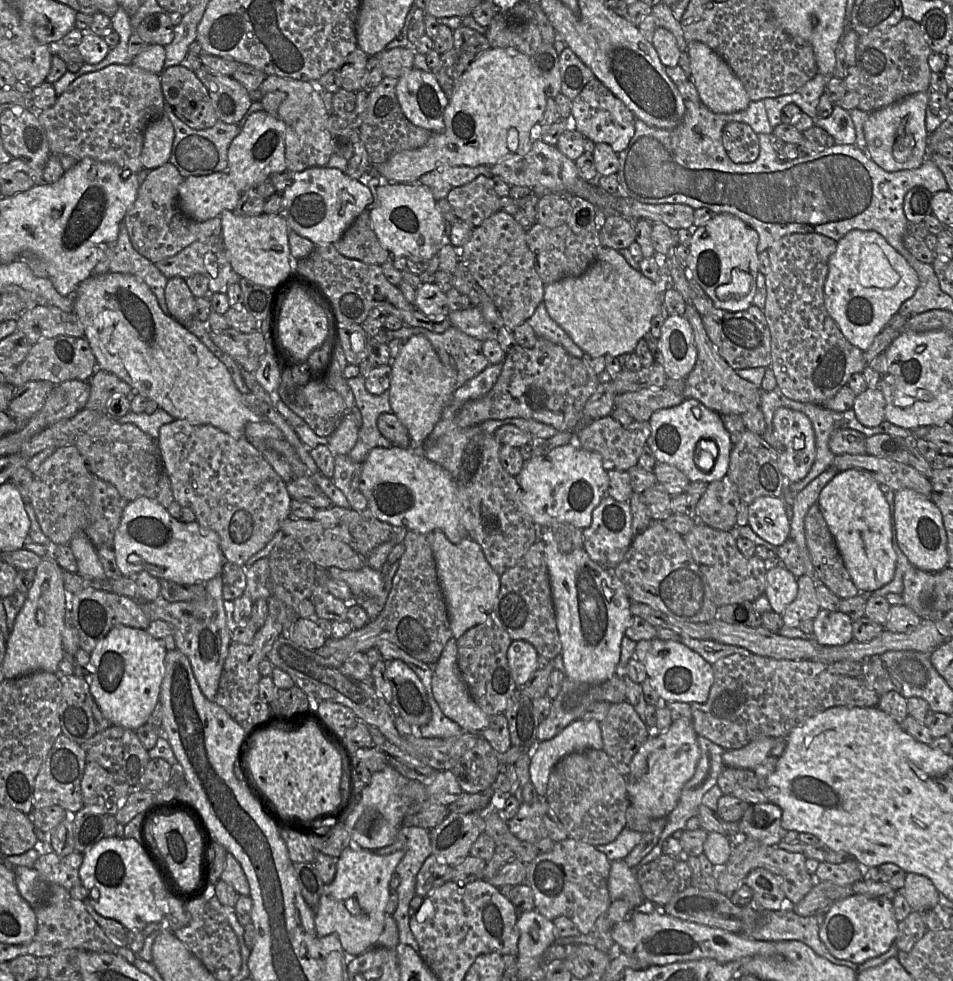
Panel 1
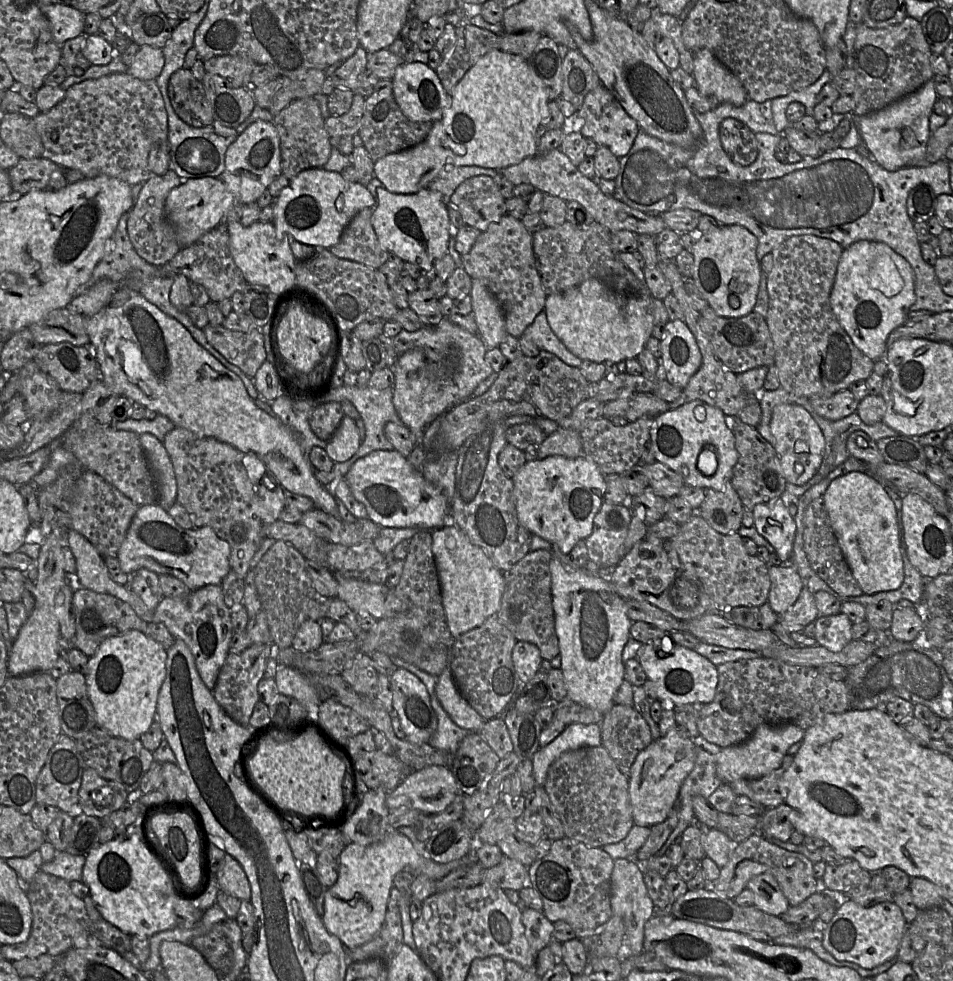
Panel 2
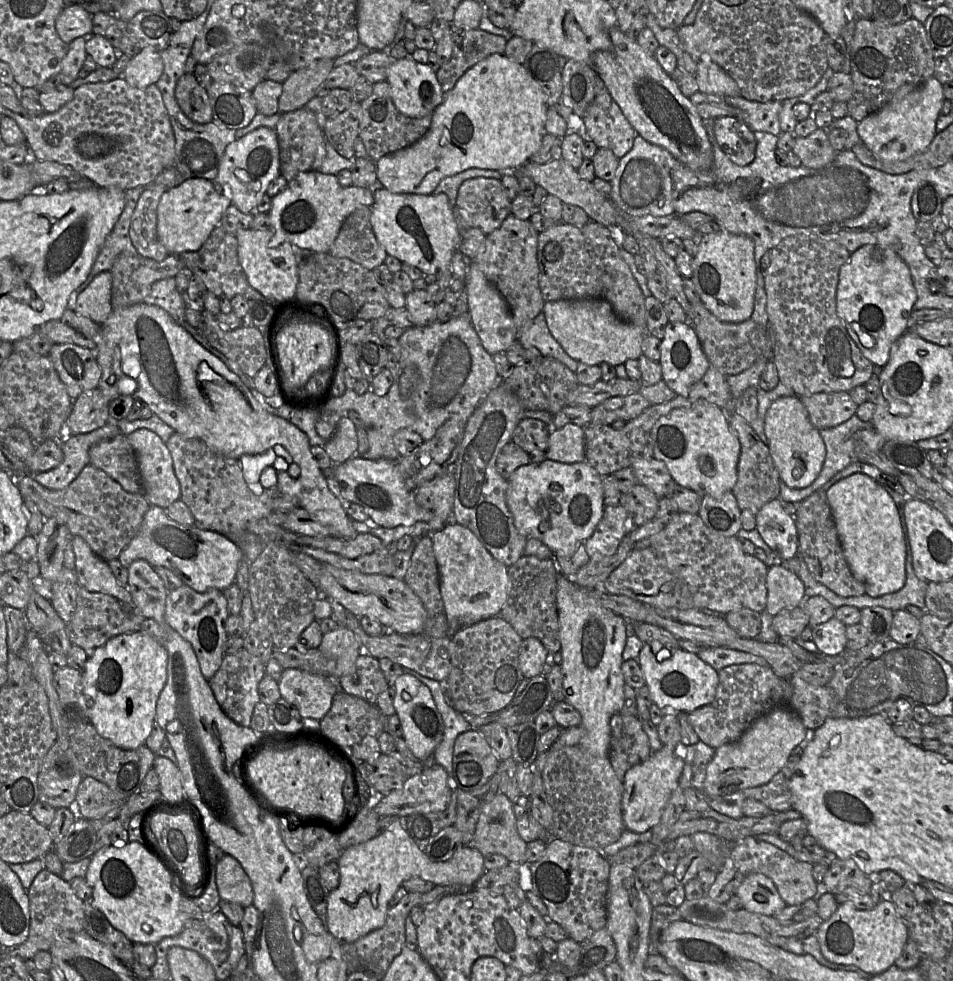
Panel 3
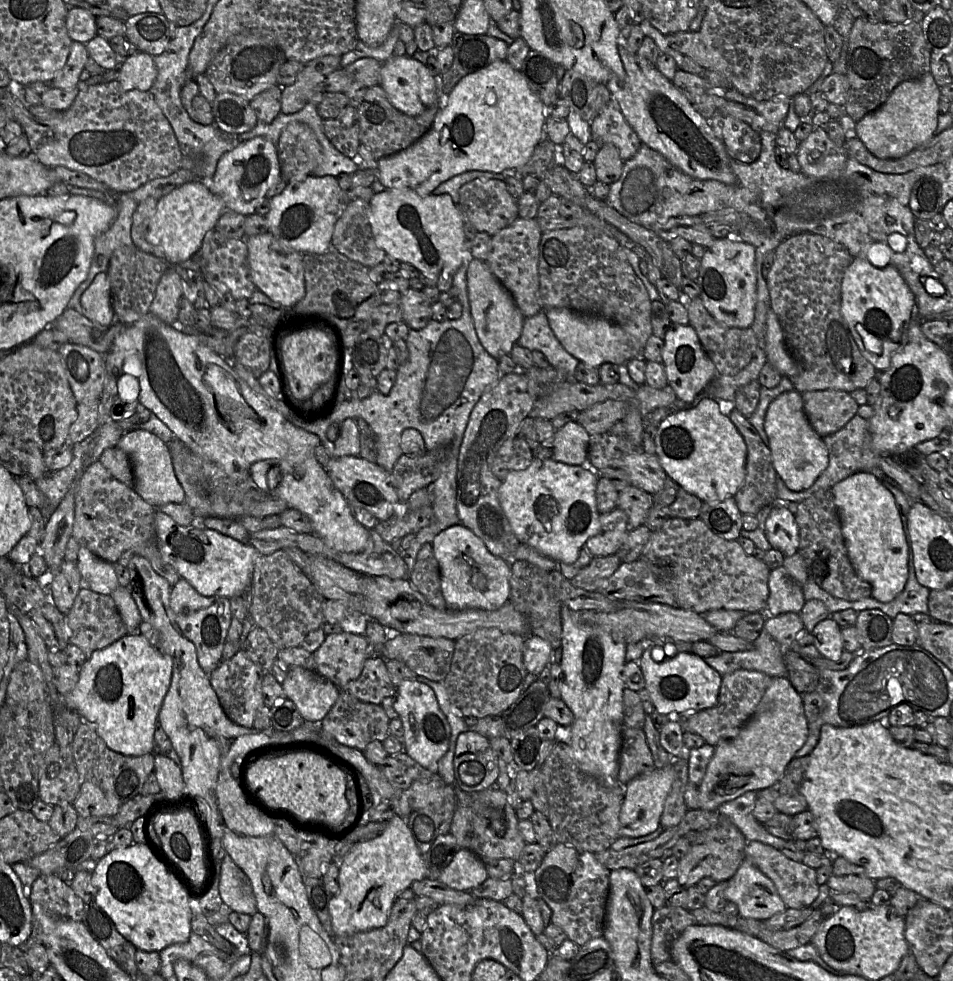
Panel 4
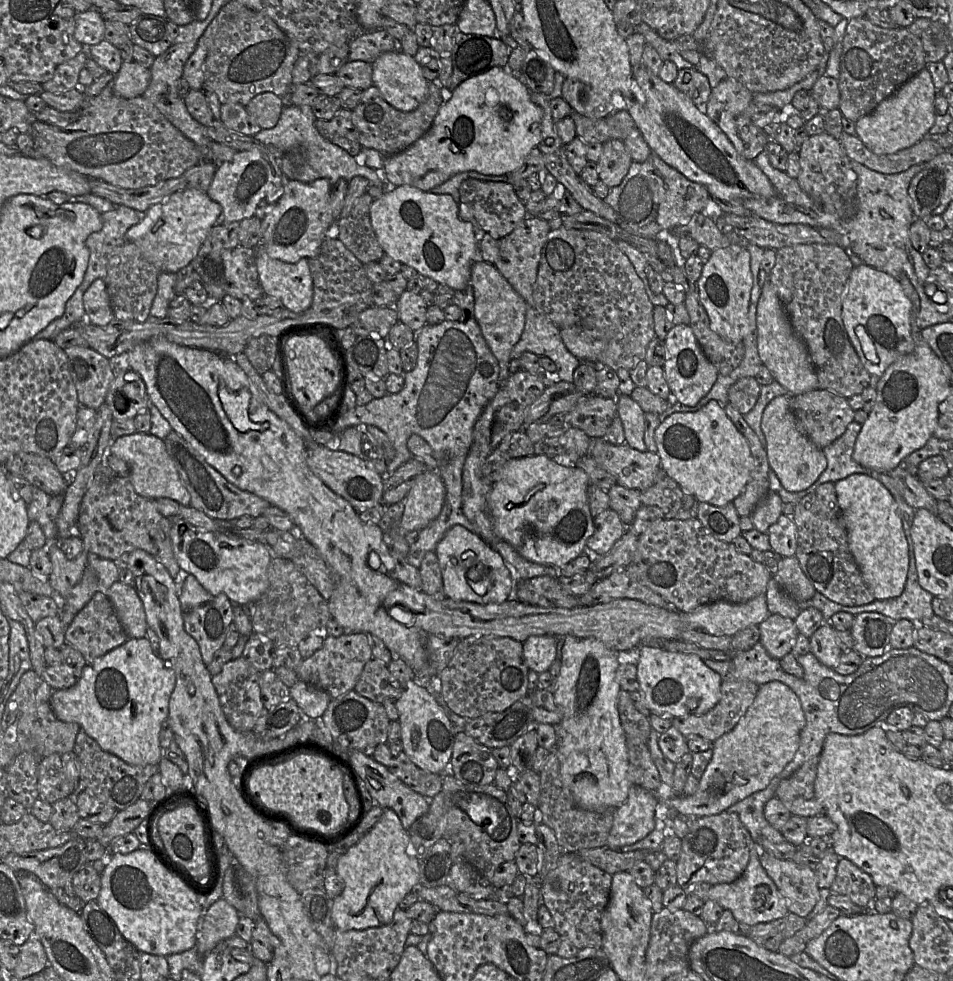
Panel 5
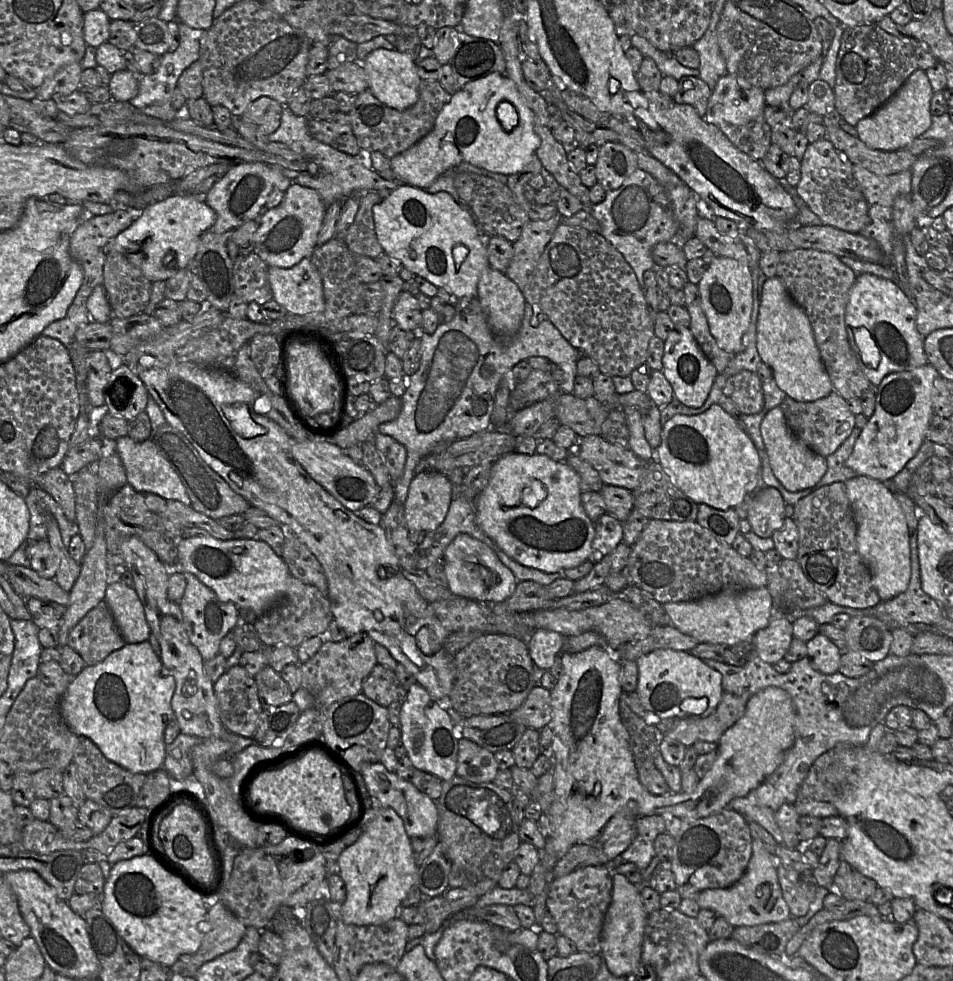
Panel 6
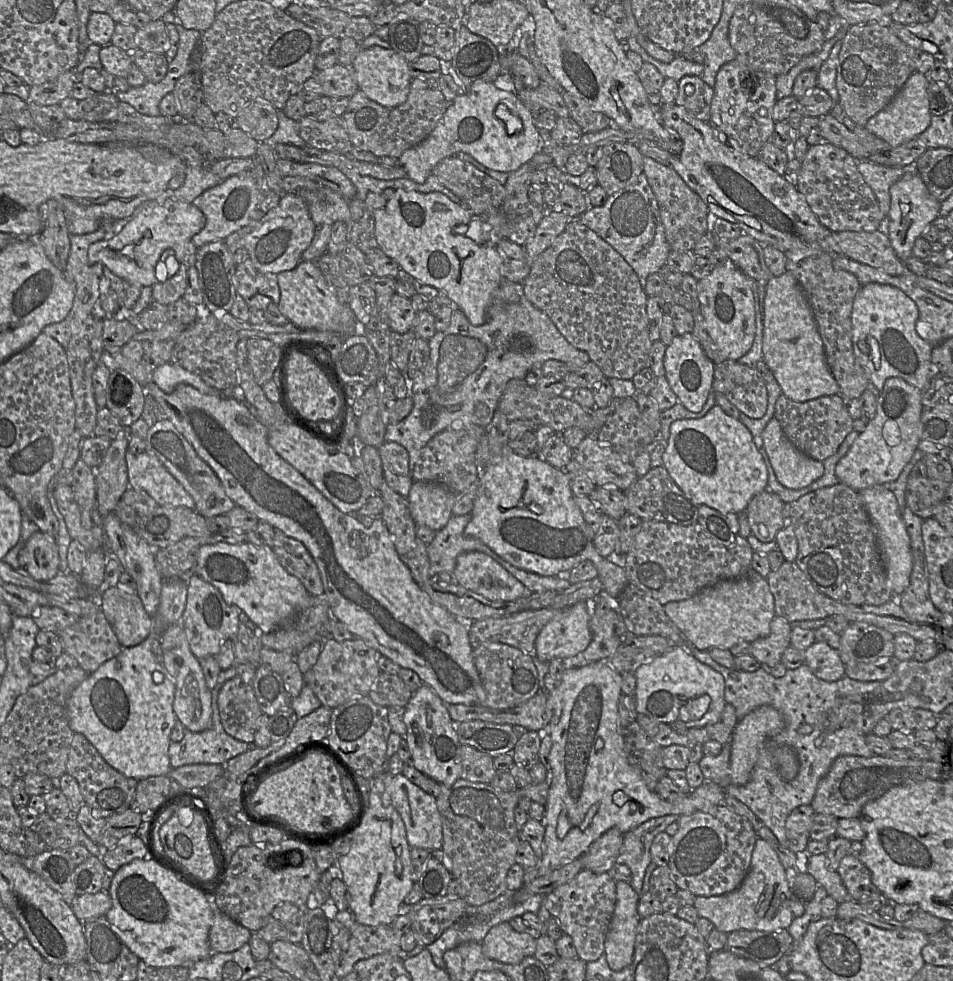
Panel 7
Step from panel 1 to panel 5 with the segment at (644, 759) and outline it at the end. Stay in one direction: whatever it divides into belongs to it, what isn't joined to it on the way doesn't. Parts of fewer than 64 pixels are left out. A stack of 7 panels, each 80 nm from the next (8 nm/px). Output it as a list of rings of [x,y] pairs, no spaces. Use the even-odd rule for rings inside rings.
[[[633,785],[627,800],[615,809],[607,846],[619,850],[645,838],[655,827],[659,804],[653,792],[640,785]]]

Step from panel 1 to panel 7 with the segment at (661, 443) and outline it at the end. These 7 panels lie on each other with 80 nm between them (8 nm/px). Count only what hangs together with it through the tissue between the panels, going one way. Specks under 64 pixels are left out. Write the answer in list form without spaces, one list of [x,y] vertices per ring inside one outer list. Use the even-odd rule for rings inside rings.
[[[719,405],[702,418],[674,421],[662,459],[672,480],[694,505],[707,505],[722,514],[745,511],[751,499],[767,489],[767,467],[751,432]]]

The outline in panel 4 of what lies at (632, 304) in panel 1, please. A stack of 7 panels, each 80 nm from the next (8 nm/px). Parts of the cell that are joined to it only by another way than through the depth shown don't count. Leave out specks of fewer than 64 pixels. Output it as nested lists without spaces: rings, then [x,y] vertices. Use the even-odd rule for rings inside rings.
[[[549,308],[545,310],[545,314],[561,345],[580,363],[592,367],[605,363],[619,366],[634,359],[634,348],[630,339],[616,323],[598,315],[579,313],[568,308]]]

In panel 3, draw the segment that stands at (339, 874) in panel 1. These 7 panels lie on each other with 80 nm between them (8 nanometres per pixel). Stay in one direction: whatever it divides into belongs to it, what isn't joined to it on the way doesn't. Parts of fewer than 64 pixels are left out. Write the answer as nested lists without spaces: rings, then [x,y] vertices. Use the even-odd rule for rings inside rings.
[[[402,818],[376,837],[343,850],[338,865],[340,884],[328,896],[326,928],[338,941],[348,943],[385,924],[389,902],[405,880],[420,877],[435,886],[473,888],[486,871],[483,855],[472,845],[463,845],[447,861],[433,862],[411,839]]]

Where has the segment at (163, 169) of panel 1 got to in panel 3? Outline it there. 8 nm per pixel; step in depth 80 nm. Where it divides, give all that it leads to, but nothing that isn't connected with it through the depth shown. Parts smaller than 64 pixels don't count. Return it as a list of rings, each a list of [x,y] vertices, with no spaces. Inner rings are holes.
[[[162,185],[144,188],[131,217],[129,237],[138,254],[156,261],[163,261],[169,252],[160,242],[157,233],[157,208],[168,189]]]

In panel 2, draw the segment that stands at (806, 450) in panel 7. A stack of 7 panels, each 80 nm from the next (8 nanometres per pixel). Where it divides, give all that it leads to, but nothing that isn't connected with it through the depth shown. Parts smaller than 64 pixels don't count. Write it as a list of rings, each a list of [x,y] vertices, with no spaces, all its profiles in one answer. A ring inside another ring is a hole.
[[[850,389],[841,390],[829,397],[811,397],[809,402],[818,415],[831,421],[856,412],[859,403]]]

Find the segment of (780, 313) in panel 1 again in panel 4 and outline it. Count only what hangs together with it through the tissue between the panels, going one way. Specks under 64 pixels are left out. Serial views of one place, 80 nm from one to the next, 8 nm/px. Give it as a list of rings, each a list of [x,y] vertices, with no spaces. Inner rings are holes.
[[[811,233],[794,234],[786,238],[774,253],[774,261],[765,281],[769,292],[769,308],[776,314],[786,346],[798,365],[798,374],[788,377],[794,390],[799,393],[819,390],[851,393],[856,389],[865,389],[878,375],[878,371],[861,354],[840,312],[843,276],[854,258],[841,244]]]

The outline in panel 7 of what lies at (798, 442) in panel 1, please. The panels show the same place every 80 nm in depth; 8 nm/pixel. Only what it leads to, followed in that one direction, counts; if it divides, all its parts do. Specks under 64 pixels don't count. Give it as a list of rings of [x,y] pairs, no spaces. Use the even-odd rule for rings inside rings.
[[[775,417],[768,422],[762,435],[775,475],[784,487],[799,490],[823,475],[823,462],[810,458],[795,447]]]

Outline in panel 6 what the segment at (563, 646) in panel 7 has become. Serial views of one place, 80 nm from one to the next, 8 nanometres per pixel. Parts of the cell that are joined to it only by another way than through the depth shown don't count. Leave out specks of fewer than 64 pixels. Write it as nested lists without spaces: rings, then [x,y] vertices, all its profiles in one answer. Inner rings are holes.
[[[537,629],[527,637],[529,656],[534,665],[549,670],[556,657],[562,652],[566,637],[560,633]]]

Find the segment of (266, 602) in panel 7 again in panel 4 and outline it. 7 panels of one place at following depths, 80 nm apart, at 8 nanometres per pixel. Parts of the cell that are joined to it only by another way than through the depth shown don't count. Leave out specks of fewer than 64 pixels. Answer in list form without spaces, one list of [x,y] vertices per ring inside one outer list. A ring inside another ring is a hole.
[[[158,509],[155,512],[155,532],[157,547],[163,559],[199,594],[206,597],[232,598],[241,596],[250,587],[254,563],[260,556],[250,543],[241,543],[215,530],[205,528],[200,523],[179,525]]]

